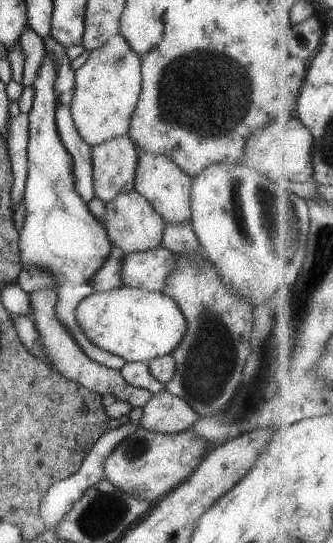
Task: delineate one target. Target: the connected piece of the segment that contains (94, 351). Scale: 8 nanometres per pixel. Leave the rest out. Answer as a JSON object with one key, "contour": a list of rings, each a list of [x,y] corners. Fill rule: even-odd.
{"contour":[[[44,50],[43,61],[39,65],[32,85],[33,104],[27,113],[29,117],[26,148],[27,176],[22,197],[25,216],[21,228],[17,230],[21,267],[36,266],[40,269],[49,269],[57,281],[55,314],[59,322],[70,332],[73,340],[78,347],[81,347],[88,359],[106,368],[119,369],[125,361],[89,342],[75,318],[75,307],[87,295],[94,292],[91,277],[109,256],[112,243],[107,237],[103,223],[90,213],[86,202],[74,189],[73,161],[59,138],[54,121],[55,101],[52,85],[54,78],[55,63]]]}

